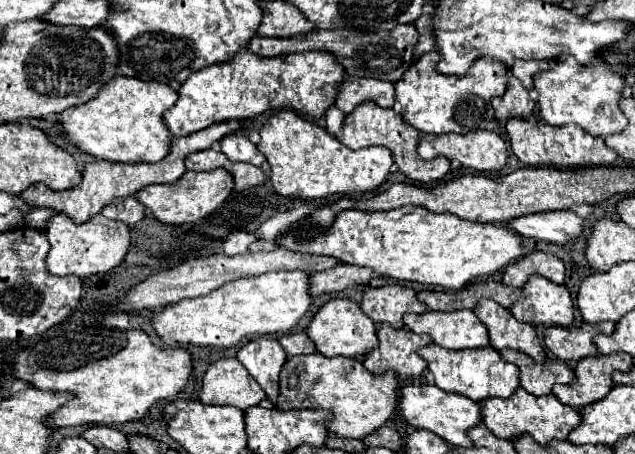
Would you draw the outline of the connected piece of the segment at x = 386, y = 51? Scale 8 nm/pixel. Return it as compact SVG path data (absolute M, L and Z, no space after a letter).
M399 25L391 31L379 33L361 33L351 29L335 29L335 31L309 31L307 35L295 35L291 39L275 39L275 37L255 37L249 43L249 49L261 57L289 55L297 51L327 51L339 59L339 65L345 69L349 77L371 77L395 83L401 75L411 67L413 47L417 45L419 33L413 25Z

